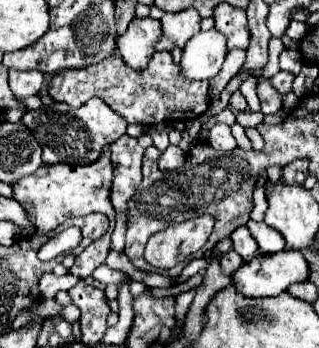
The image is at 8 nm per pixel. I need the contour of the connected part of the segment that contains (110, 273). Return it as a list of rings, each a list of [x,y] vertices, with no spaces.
[[[99,266],[95,272],[93,272],[93,278],[95,276],[99,276],[99,282],[115,282],[115,284],[119,284],[119,282],[123,282],[127,276],[123,274],[123,272],[117,272],[117,270],[111,270],[111,268],[107,268],[107,266]]]

